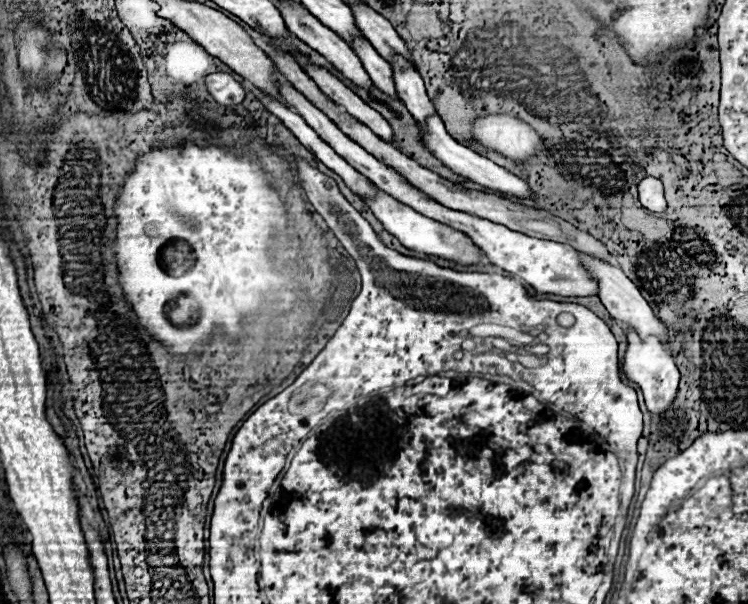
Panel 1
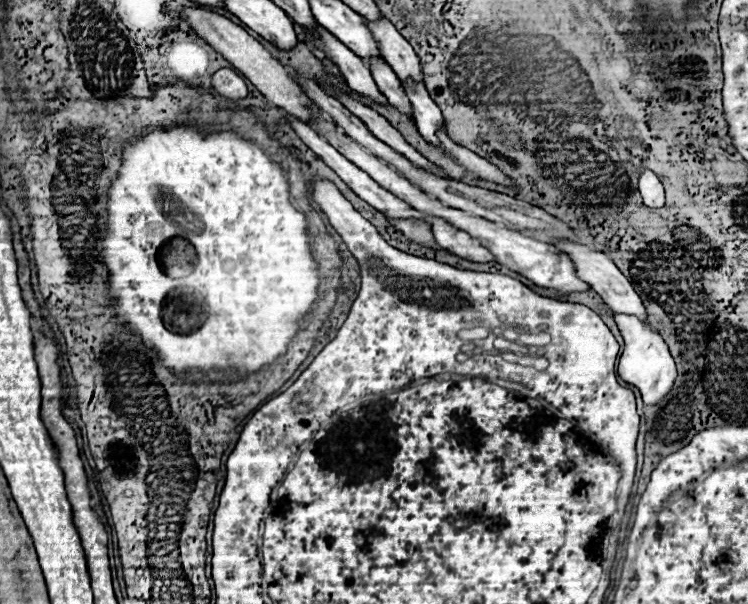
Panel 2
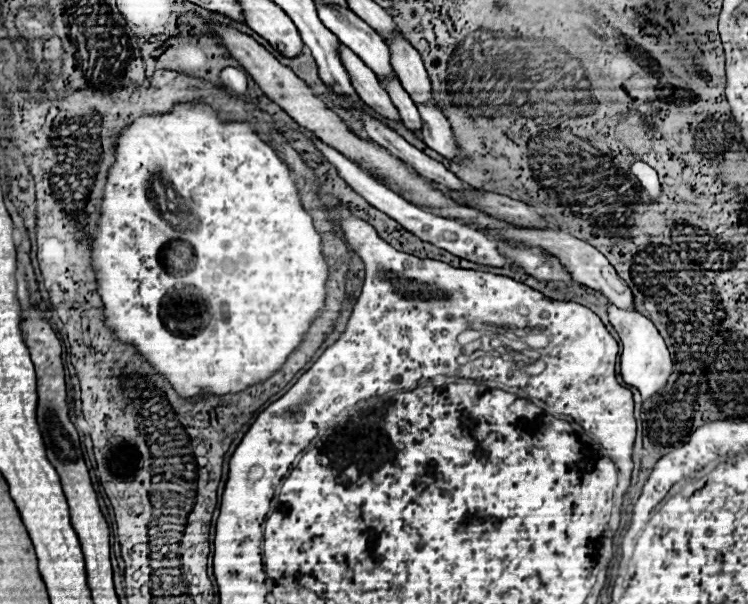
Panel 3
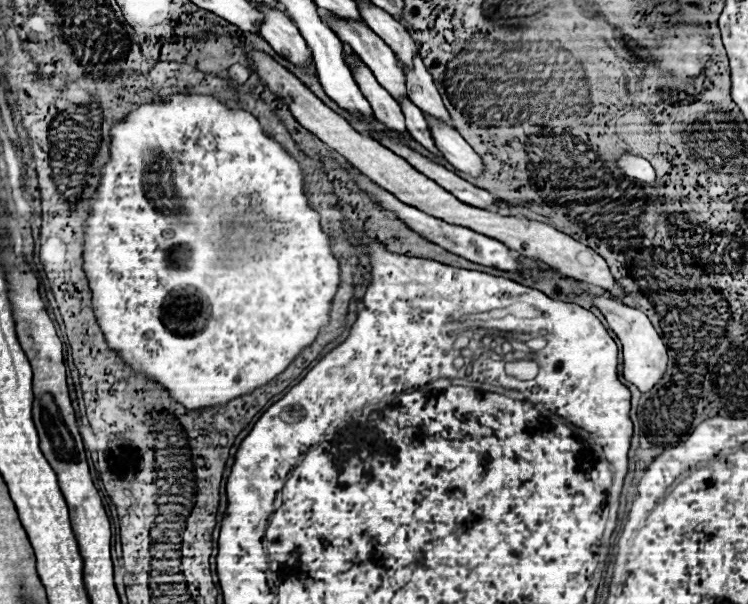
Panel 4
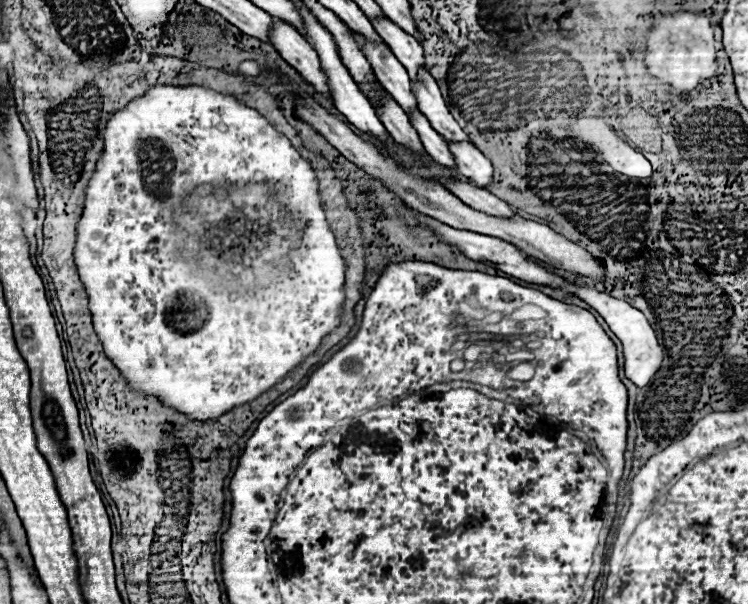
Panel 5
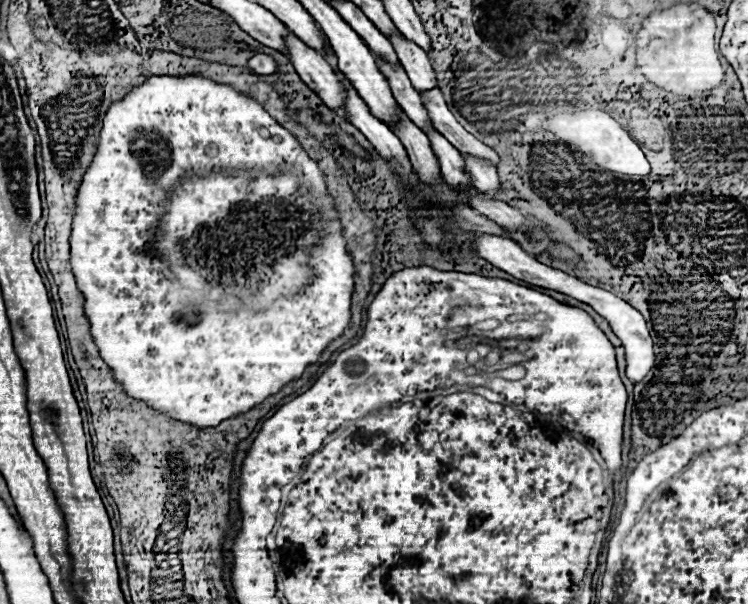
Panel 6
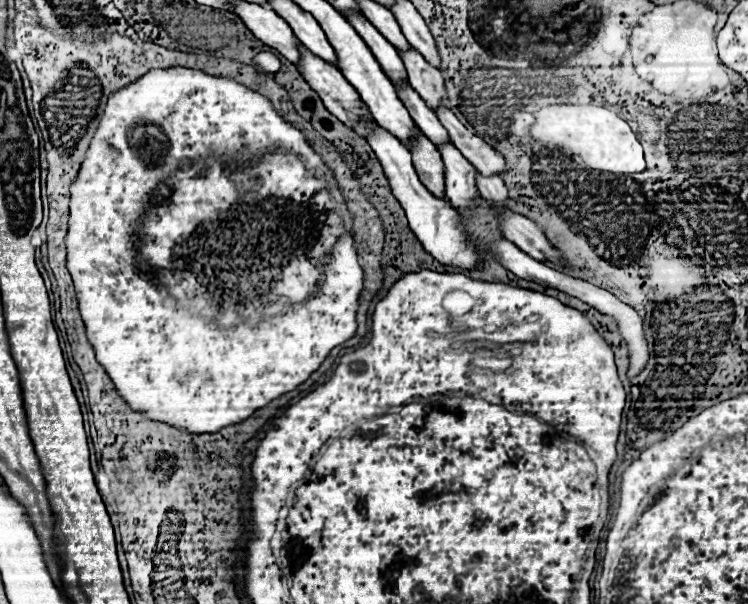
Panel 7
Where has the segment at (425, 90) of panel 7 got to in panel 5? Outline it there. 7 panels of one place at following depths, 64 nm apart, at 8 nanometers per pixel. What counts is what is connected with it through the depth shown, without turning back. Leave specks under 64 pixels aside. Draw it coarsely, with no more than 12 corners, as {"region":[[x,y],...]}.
{"region":[[386,16],[370,18],[410,78],[424,66],[422,46]]}

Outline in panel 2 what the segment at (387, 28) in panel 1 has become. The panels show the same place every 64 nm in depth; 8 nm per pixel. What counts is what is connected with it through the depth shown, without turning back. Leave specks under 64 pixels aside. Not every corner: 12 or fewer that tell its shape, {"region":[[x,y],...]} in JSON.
{"region":[[384,18],[366,22],[400,80],[422,80],[418,56]]}

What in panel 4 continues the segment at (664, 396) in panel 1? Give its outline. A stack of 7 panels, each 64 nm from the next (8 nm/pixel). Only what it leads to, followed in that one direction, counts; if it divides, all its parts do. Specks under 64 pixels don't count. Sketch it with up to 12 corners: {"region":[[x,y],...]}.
{"region":[[596,298],[624,346],[624,378],[650,392],[668,348],[648,316]]}

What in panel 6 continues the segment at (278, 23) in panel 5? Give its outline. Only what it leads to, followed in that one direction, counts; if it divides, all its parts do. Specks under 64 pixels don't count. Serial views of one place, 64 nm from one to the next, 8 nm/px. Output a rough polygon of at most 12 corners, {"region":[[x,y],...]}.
{"region":[[294,32],[284,44],[298,76],[346,118],[346,92],[326,58]]}

